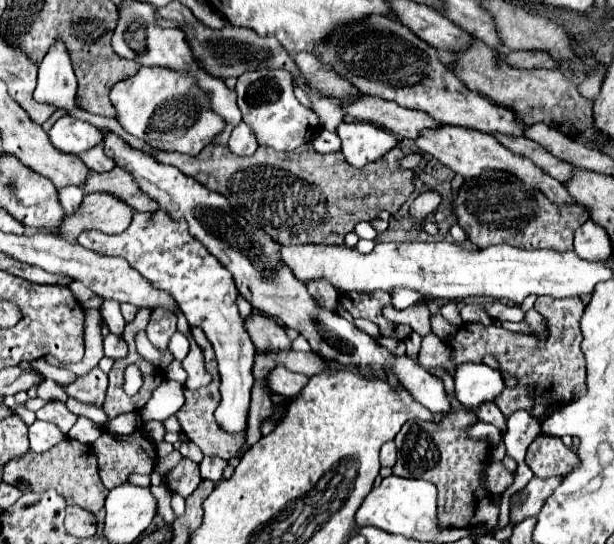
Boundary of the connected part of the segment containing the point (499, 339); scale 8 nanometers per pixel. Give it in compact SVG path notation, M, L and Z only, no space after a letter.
M539 297L535 303L535 309L547 319L549 325L549 337L537 339L535 335L521 335L511 333L499 325L483 325L480 322L465 322L457 330L459 331L459 353L449 353L449 357L419 357L419 365L433 367L445 367L451 373L451 367L465 361L481 363L485 353L491 353L499 363L501 369L515 375L519 385L517 389L503 389L503 393L497 397L497 407L503 411L505 417L511 413L525 409L531 413L533 397L535 395L551 395L555 393L557 403L569 403L577 397L583 397L587 393L585 385L585 357L581 351L581 329L579 319L583 315L583 301L579 297L567 297L567 299L547 299Z

